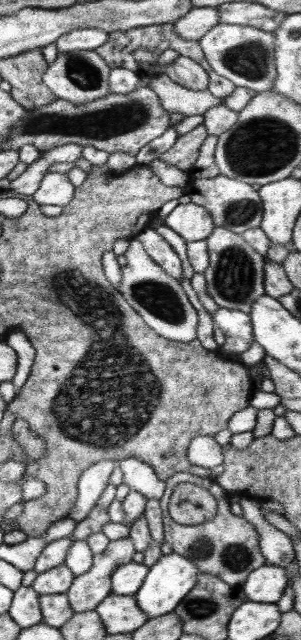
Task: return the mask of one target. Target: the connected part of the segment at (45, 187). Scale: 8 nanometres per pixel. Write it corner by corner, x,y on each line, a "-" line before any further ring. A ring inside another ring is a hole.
49,172
43,176
38,190
32,199
38,206
66,207
74,196
75,186
67,179
67,175

